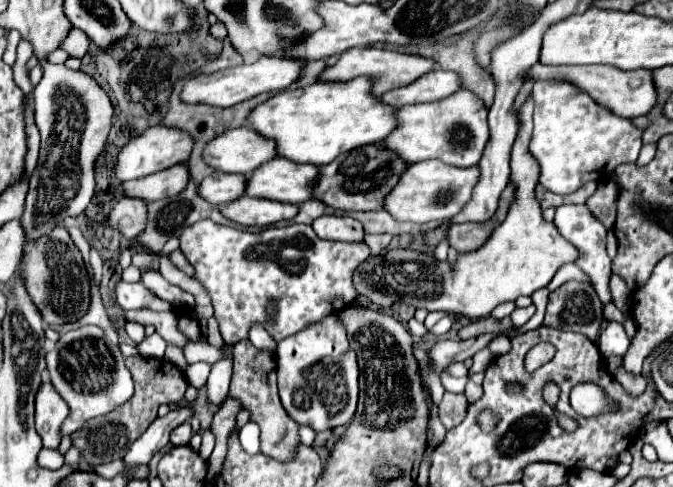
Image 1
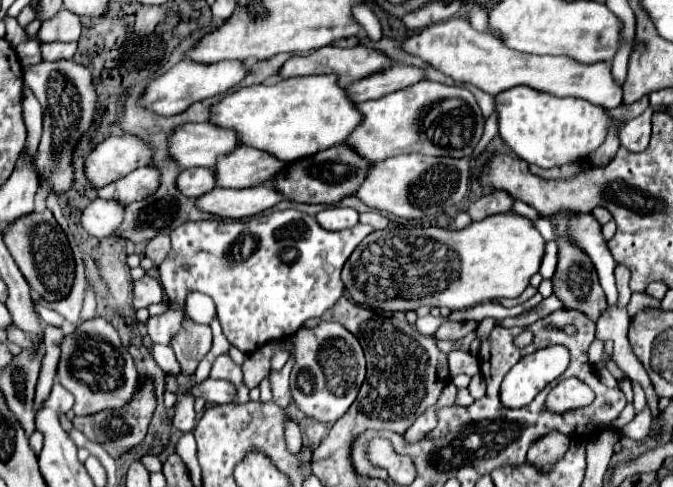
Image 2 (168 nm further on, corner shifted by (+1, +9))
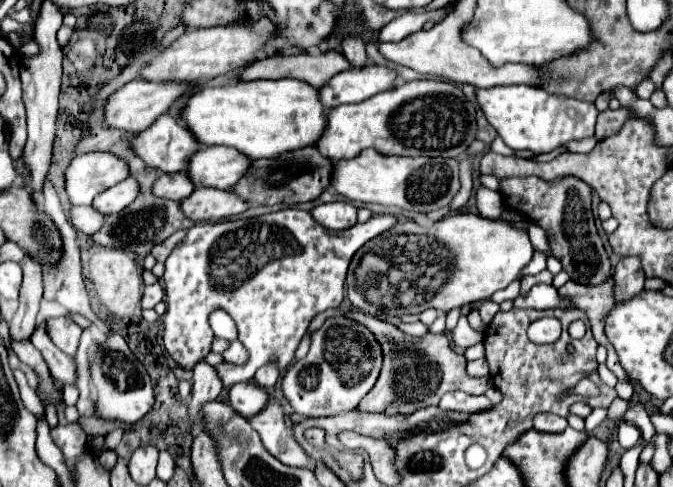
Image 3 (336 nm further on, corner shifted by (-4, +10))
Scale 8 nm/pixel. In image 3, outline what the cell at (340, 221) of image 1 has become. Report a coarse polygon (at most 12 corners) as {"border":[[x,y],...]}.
{"border":[[348,201],[318,205],[310,211],[316,223],[342,231],[356,223]]}

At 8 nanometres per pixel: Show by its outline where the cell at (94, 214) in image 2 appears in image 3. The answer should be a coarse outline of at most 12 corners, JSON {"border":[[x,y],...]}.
{"border":[[72,207],[70,223],[88,235],[104,217],[92,207]]}

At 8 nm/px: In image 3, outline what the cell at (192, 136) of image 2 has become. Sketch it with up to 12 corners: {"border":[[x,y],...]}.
{"border":[[168,113],[130,139],[144,165],[184,169],[200,143]]}

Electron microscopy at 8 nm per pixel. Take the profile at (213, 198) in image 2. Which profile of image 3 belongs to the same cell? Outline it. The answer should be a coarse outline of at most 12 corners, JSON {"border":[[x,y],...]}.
{"border":[[194,189],[180,201],[196,223],[232,217],[250,205],[222,189]]}

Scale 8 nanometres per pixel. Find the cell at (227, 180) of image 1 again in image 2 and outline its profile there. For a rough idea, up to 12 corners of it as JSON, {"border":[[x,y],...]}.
{"border":[[183,170],[177,186],[189,198],[215,188],[215,170]]}

